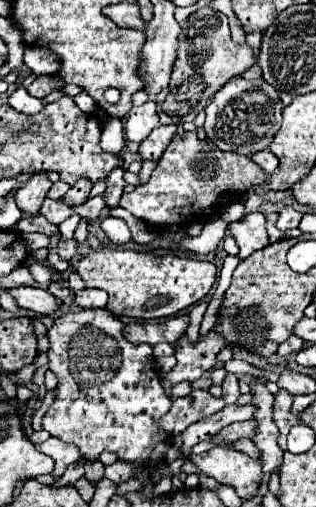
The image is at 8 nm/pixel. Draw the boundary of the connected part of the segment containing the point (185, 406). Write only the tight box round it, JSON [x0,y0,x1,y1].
[159,389,225,435]

